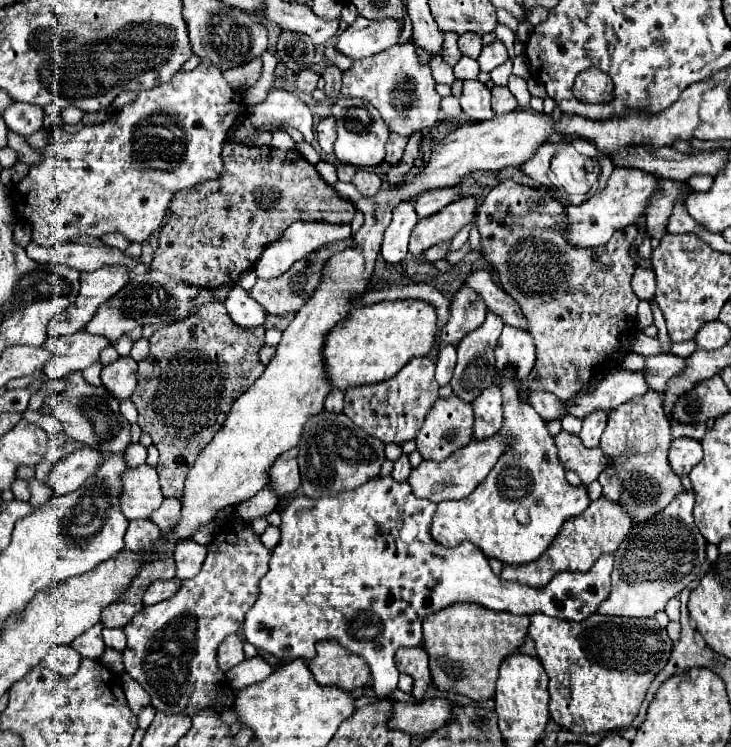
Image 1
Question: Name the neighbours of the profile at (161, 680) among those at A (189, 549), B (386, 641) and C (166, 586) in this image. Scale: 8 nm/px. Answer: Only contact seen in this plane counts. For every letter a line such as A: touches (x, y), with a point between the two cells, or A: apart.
A: touches (201, 566)
B: touches (258, 588)
C: touches (167, 599)

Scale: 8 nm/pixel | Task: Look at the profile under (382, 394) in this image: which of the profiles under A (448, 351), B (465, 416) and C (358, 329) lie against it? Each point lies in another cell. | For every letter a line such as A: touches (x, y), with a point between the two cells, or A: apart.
A: touches (435, 375)
B: touches (425, 418)
C: touches (386, 378)

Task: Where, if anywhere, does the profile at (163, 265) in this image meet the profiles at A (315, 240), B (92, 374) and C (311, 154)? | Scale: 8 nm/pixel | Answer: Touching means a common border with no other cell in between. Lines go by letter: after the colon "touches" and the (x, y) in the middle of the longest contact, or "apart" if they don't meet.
A: touches (292, 224)
B: apart
C: touches (303, 157)

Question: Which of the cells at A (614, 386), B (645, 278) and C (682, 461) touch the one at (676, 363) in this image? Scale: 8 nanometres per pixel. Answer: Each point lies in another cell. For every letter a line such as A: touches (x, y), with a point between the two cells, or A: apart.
A: touches (646, 380)
B: apart
C: apart

